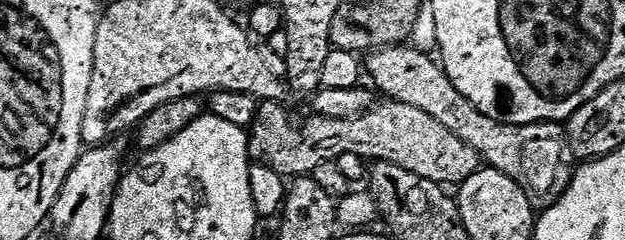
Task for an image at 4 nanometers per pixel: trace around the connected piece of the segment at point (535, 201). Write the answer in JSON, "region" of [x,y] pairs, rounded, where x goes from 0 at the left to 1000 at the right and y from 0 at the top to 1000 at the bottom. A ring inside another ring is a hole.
{"region":[[[661,188],[616,196],[611,213],[594,213],[584,233],[582,296],[587,317],[592,308],[590,342],[606,383],[611,375],[618,392],[613,400],[619,417],[659,438],[685,471],[685,488],[698,488],[698,504],[704,504],[710,538],[730,554],[742,604],[755,604],[755,621],[762,621],[762,638],[782,692],[819,738],[819,754],[838,788],[858,879],[878,867],[906,796],[906,767],[912,750],[910,717],[901,708],[904,679],[912,688],[922,671],[918,638],[910,625],[904,533],[891,513],[819,521],[768,471],[768,454],[762,454],[749,404],[734,388],[730,354],[723,354],[706,258],[699,242],[688,242],[694,238]]]}

